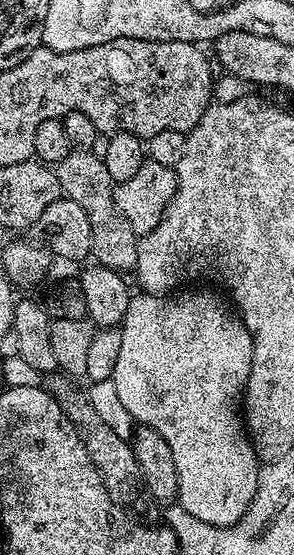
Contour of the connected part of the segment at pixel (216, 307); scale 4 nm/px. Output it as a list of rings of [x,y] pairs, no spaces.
[[[182,290],[177,294],[131,295],[126,317],[123,318],[120,325],[123,342],[120,346],[120,356],[116,361],[112,379],[120,403],[124,405],[124,410],[128,410],[128,414],[132,414],[132,418],[139,425],[156,429],[164,438],[164,442],[168,442],[168,446],[172,446],[172,458],[176,462],[176,478],[178,479],[177,503],[182,505],[185,512],[192,514],[192,518],[196,518],[200,522],[208,522],[217,528],[232,528],[242,519],[242,515],[248,510],[248,506],[256,494],[260,471],[260,461],[244,427],[244,412],[240,407],[240,401],[246,391],[248,374],[254,368],[254,343],[252,342],[252,334],[248,334],[241,316],[221,295],[218,297],[213,296],[210,292],[186,291],[190,290]]]

